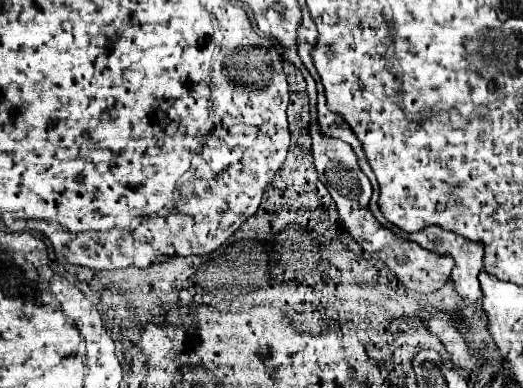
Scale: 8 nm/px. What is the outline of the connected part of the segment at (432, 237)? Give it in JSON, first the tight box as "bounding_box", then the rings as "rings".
{"bounding_box":[404,227,484,305],"rings":[[[426,227],[426,229],[422,229],[422,231],[416,233],[416,235],[404,235],[404,239],[416,241],[420,247],[424,247],[424,249],[428,249],[428,251],[434,251],[434,253],[440,253],[440,255],[450,255],[450,257],[456,261],[456,267],[454,267],[454,271],[452,271],[454,289],[458,291],[458,295],[460,295],[468,305],[480,305],[480,303],[482,303],[484,295],[482,295],[480,283],[478,283],[478,273],[480,273],[480,269],[482,269],[484,247],[482,247],[478,241],[470,241],[470,239],[462,237],[462,235],[444,231],[442,227]]]}

